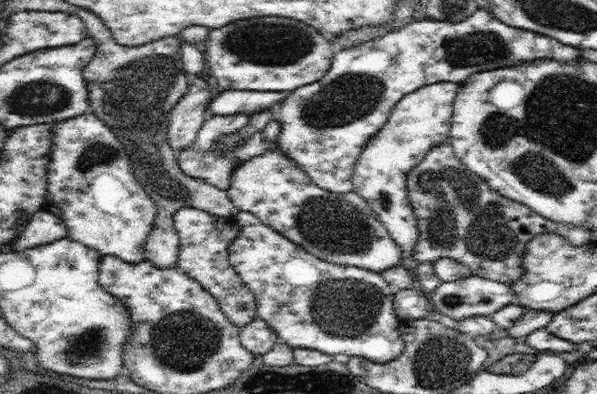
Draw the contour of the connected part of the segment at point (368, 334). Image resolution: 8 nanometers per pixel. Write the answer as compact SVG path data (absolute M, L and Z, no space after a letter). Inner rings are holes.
M240 210L235 217L240 231L237 240L233 240L228 248L228 261L255 295L256 316L276 332L279 340L293 348L310 348L333 356L347 354L377 363L386 363L401 356L404 340L398 324L402 319L395 314L394 293L380 272L320 259L250 212Z

